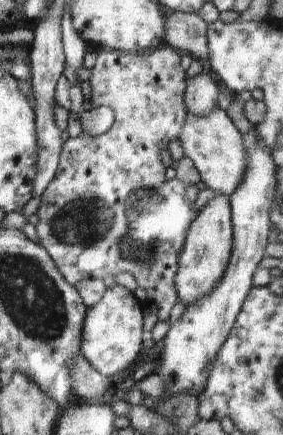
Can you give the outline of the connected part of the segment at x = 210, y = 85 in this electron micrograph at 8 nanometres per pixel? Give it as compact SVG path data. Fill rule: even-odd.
M208 70L185 80L183 100L188 112L201 116L209 114L217 105L218 93L222 91L217 78Z

